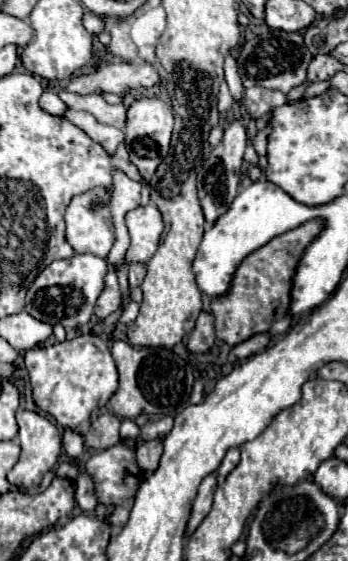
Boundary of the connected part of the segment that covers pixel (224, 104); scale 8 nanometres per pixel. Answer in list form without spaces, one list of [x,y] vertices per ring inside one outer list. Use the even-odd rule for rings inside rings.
[[[223,81],[221,89],[219,89],[219,111],[225,113],[225,111],[231,111],[231,107],[233,107],[233,97],[231,97],[231,93],[227,89],[227,83]]]

